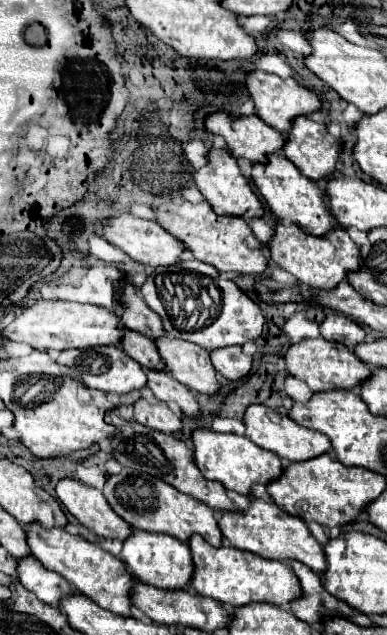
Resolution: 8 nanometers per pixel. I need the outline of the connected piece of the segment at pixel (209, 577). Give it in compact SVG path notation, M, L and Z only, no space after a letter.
M193 534L193 538L189 538L187 544L193 556L191 588L201 596L237 608L249 602L269 602L269 604L285 606L301 594L299 580L293 574L291 566L285 562L257 558L257 554L249 554L249 550L237 550L233 546L215 548L209 546L199 534Z

